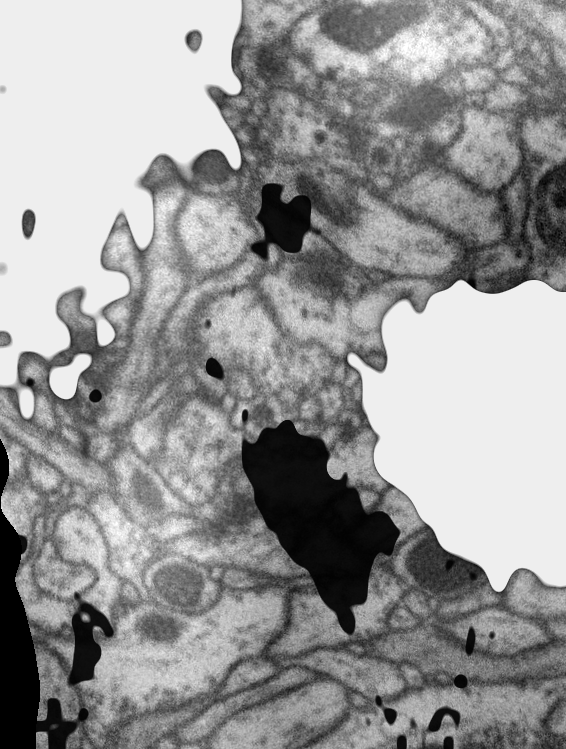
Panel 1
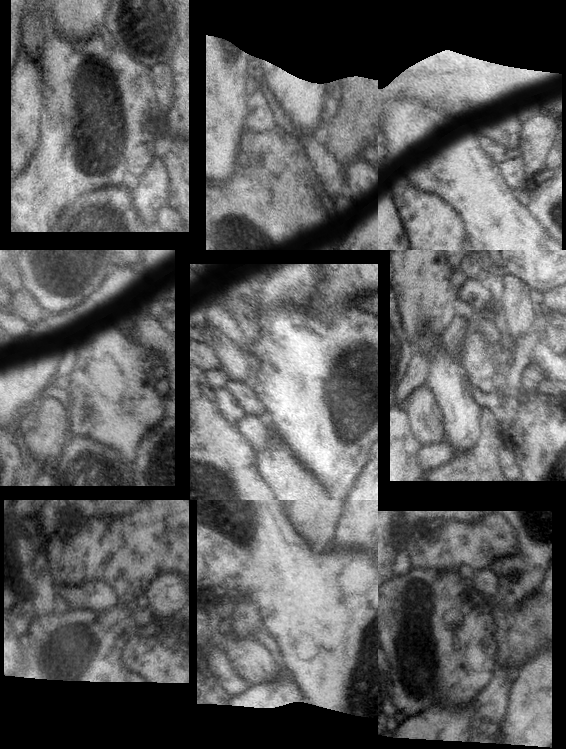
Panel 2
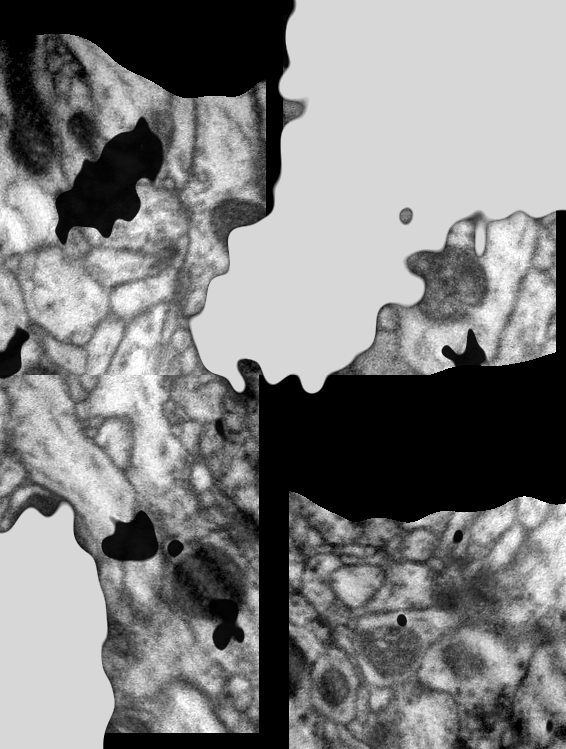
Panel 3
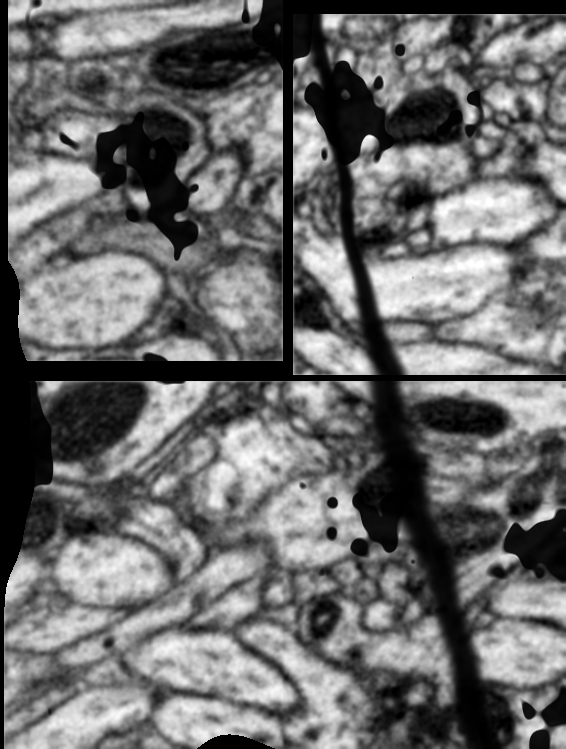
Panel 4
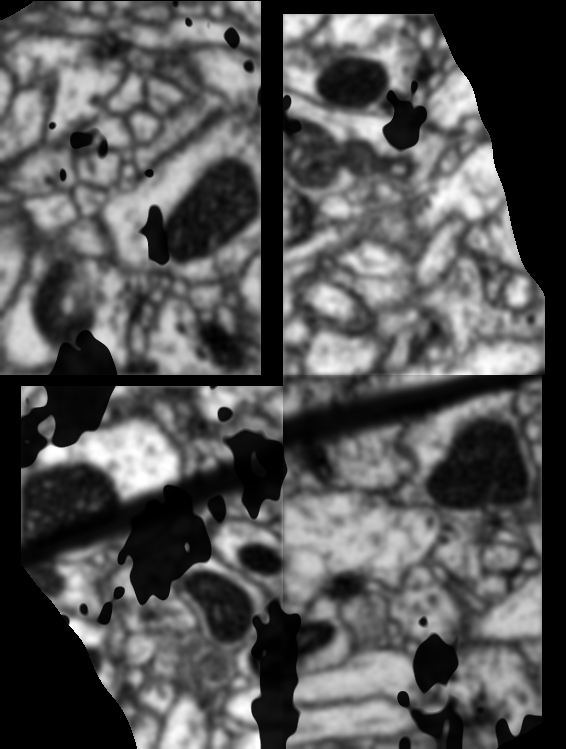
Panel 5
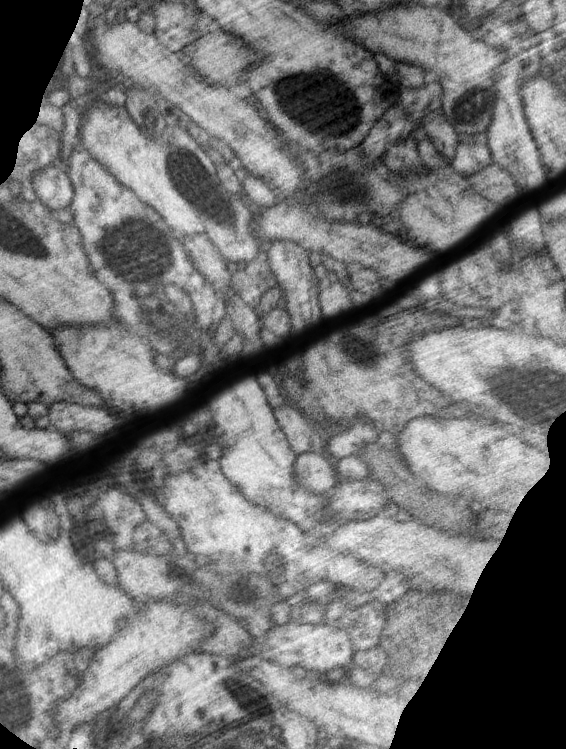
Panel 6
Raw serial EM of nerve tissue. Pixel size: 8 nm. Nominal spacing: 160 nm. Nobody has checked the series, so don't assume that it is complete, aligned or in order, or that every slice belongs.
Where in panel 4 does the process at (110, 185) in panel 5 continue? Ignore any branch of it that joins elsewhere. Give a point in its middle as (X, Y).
(502, 525)

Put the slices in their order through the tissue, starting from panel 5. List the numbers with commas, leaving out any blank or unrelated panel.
5, 4, 6, 2, 3, 1

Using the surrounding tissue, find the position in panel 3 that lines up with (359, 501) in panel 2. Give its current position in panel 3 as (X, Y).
(37, 281)

